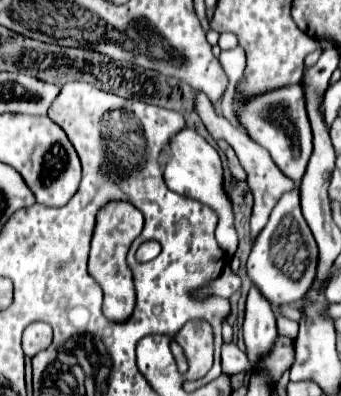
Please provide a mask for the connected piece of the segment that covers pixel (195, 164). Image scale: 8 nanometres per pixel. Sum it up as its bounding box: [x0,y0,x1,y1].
[165,128,237,258]

